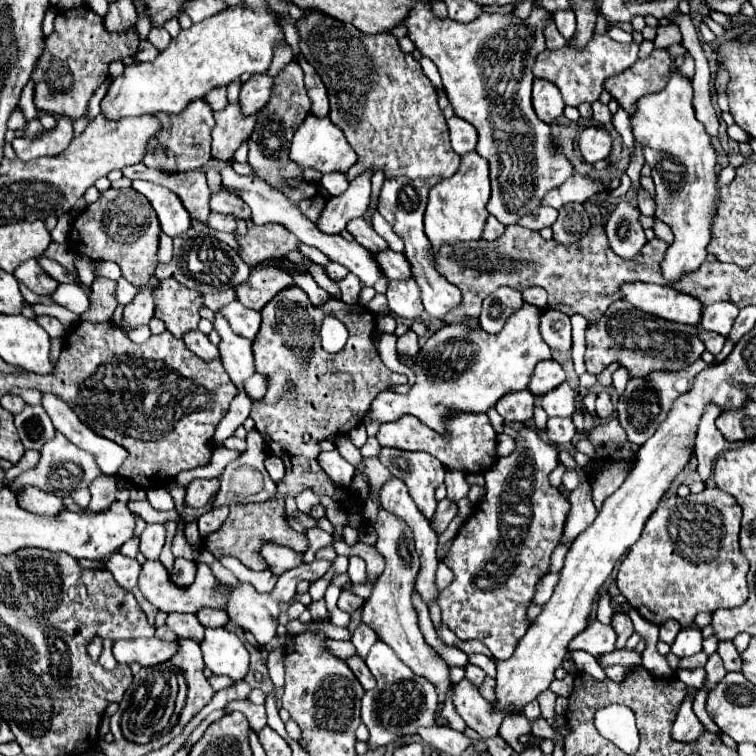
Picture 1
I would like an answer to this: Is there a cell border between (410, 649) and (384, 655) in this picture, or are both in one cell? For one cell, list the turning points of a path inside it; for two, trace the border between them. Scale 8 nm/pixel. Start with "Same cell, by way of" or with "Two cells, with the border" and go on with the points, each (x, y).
Two cells, with the border (379, 639), (390, 646), (396, 653), (396, 656), (406, 666), (409, 666), (412, 672), (415, 672), (415, 675), (425, 676), (432, 683)

